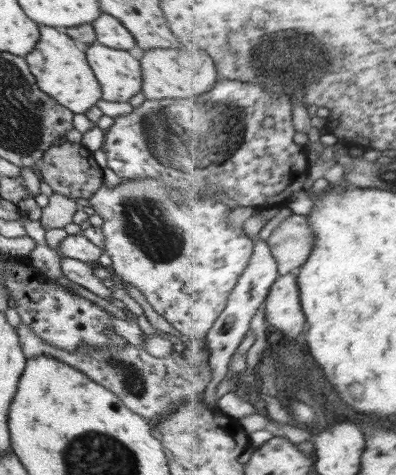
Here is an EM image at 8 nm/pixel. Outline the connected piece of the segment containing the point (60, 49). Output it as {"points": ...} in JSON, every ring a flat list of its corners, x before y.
{"points":[[39,26,38,33,38,42,32,52,24,57,38,89,66,107,73,115,86,114,86,109,101,99,101,91,98,80,86,62,84,48,54,27]]}

